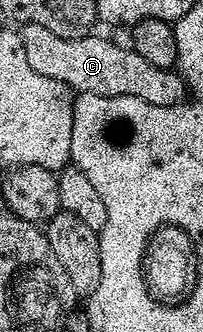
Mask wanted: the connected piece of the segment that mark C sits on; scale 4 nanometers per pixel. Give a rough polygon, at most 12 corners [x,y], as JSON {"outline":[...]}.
{"outline":[[21,25],[27,63],[77,93],[179,105],[180,72],[98,35]]}

